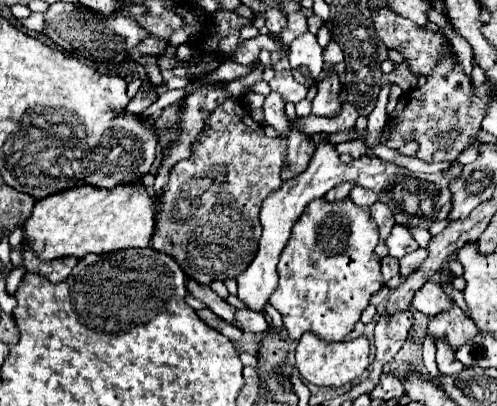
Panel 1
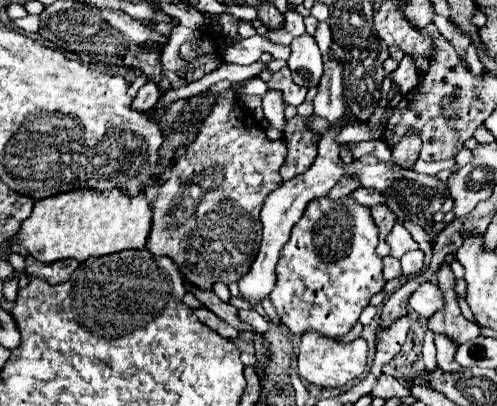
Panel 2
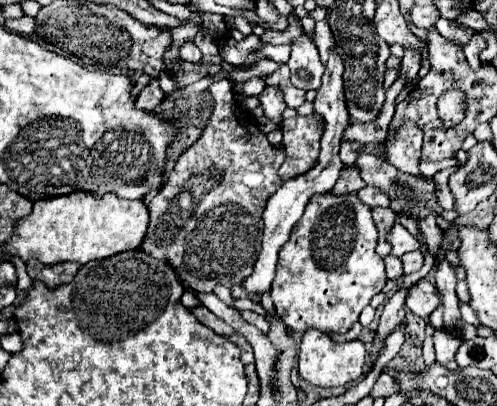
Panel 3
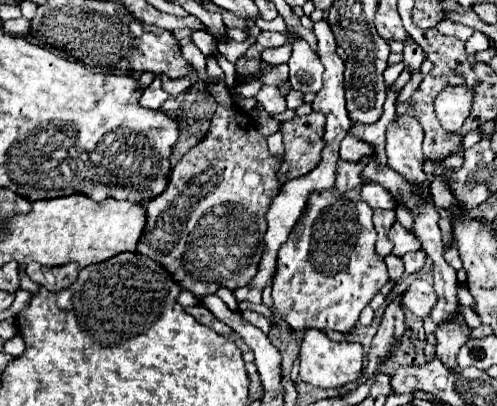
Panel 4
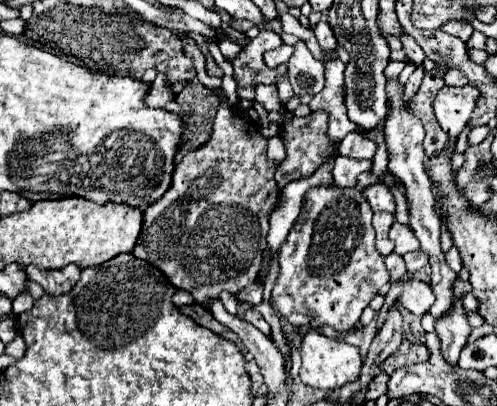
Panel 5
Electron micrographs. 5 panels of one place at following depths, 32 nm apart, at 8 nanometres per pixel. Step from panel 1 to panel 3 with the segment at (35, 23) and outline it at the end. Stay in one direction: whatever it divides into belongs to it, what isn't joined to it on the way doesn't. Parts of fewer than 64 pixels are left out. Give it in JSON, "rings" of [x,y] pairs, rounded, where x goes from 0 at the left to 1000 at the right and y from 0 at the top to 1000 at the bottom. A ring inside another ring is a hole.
{"rings":[[[44,39],[36,49],[12,49],[12,74],[20,79],[36,79],[36,84],[64,84],[72,69],[72,49],[68,44],[56,44],[56,39]]]}

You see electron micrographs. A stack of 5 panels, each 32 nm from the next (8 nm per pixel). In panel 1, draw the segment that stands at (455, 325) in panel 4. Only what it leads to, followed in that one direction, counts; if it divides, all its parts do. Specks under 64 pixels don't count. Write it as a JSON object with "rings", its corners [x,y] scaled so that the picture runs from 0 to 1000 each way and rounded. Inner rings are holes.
{"rings":[[[881,833],[881,837],[877,837],[877,857],[881,857],[877,892],[881,892],[881,911],[885,911],[885,916],[893,916],[893,921],[930,916],[934,901],[913,882],[913,857],[909,857],[893,833]]]}

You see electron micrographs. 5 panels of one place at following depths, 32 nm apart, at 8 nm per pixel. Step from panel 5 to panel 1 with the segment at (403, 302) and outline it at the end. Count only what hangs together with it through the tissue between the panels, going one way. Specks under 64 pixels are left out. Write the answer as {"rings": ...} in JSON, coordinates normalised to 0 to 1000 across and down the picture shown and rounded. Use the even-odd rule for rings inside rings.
{"rings":[[[857,695],[829,734],[825,754],[857,778],[877,778],[877,768],[893,768],[893,759],[901,759],[901,729],[897,719],[885,709],[885,700],[873,695]]]}

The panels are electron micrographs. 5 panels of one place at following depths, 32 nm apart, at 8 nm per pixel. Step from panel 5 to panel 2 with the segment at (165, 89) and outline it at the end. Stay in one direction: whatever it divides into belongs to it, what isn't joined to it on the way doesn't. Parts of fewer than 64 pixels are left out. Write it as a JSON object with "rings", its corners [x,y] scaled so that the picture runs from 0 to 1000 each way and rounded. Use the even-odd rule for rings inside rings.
{"rings":[[[298,202],[294,212],[282,217],[278,236],[274,236],[270,251],[266,251],[266,266],[270,266],[270,271],[282,271],[282,276],[306,271],[306,266],[314,261],[314,251],[322,246],[322,236],[326,236],[326,227],[318,222],[318,207]]]}

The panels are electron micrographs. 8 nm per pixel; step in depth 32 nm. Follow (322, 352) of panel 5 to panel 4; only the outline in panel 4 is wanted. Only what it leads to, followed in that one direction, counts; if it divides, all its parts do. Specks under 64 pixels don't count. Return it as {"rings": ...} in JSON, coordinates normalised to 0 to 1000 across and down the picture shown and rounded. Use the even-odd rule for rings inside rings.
{"rings":[[[616,813],[604,852],[604,931],[616,946],[640,956],[684,956],[700,941],[716,941],[732,906],[732,872],[724,847],[708,842],[672,842],[644,813]]]}

